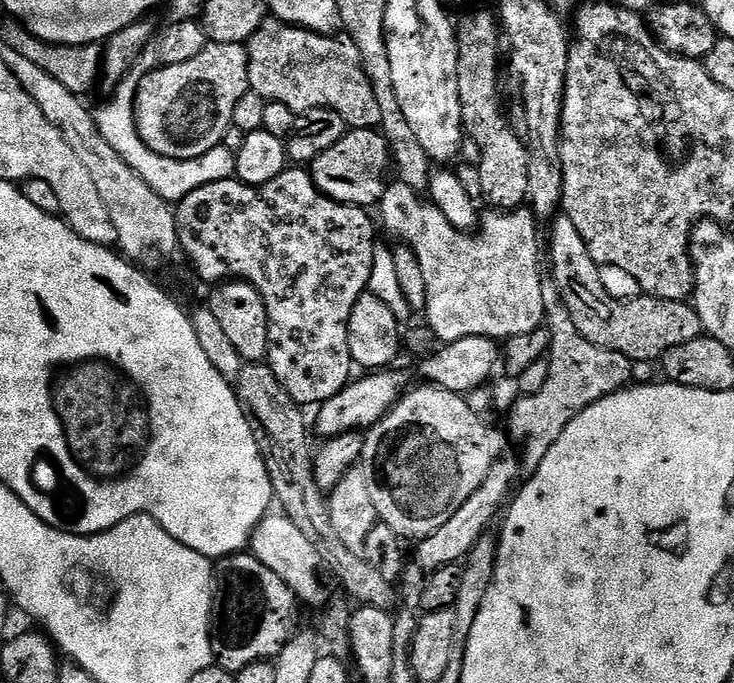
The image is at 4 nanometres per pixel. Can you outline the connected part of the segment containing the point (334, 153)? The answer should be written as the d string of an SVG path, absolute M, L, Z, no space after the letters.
M353 128L341 140L334 142L330 150L322 150L322 154L312 160L312 181L320 193L339 204L352 204L365 210L371 209L371 204L372 207L379 205L389 179L387 176L390 176L390 153L388 145L383 142L368 144L368 136L369 129Z

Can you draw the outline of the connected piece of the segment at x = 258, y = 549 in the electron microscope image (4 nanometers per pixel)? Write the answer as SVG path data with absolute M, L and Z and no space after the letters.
M275 512L260 520L259 526L252 532L249 540L251 555L254 555L267 569L273 570L290 586L297 599L304 605L324 607L330 593L320 580L322 565L320 558L311 543L295 524L285 515Z

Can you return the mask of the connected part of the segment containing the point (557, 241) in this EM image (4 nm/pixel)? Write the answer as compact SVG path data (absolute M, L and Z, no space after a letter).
M560 214L551 221L550 227L552 227L552 233L548 236L548 252L546 248L547 263L548 260L552 263L550 280L560 292L562 302L566 306L566 310L570 312L574 326L578 326L582 338L594 342L594 346L602 346L606 350L626 354L626 358L630 358L633 362L637 360L656 362L666 350L678 346L682 342L698 338L704 332L695 307L683 300L655 300L653 296L646 295L641 295L635 300L610 298L610 294L606 294L606 290L602 286L601 265L596 264L594 258L590 258L590 254L586 250L586 242L582 242L582 234L578 234L574 222L570 222L568 216Z

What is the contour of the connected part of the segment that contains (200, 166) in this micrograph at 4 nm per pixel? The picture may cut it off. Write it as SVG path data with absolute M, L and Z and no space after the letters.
M129 71L109 95L113 96L109 98L108 104L102 105L100 109L97 107L94 112L102 138L106 138L106 142L110 142L114 150L118 150L122 162L126 162L126 166L130 166L130 170L134 170L134 174L138 174L138 178L142 178L142 182L146 182L146 186L154 190L154 194L169 202L184 200L186 194L198 190L198 186L233 179L236 175L236 154L224 147L210 150L193 160L175 160L162 154L154 154L154 150L150 150L150 146L142 142L136 125L136 91L140 85L140 77L139 71Z

